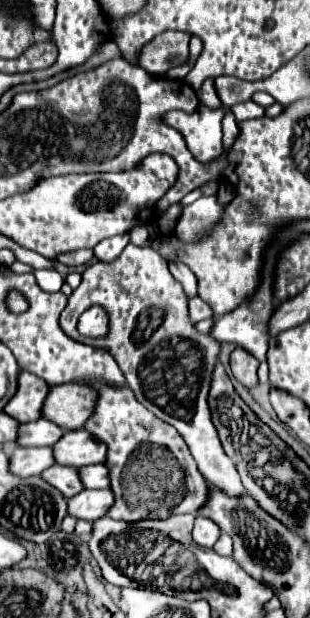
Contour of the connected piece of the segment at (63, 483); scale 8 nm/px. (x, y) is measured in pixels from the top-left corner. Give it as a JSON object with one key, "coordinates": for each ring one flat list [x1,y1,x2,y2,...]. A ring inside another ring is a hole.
{"coordinates":[[53,464,53,466,47,468,41,476,43,476,43,480,47,480,53,488,59,488,59,492,63,492,63,496,65,496,67,500,69,500,71,496,75,496,77,492,83,490,83,484,81,484,79,474,77,474,75,468]]}

